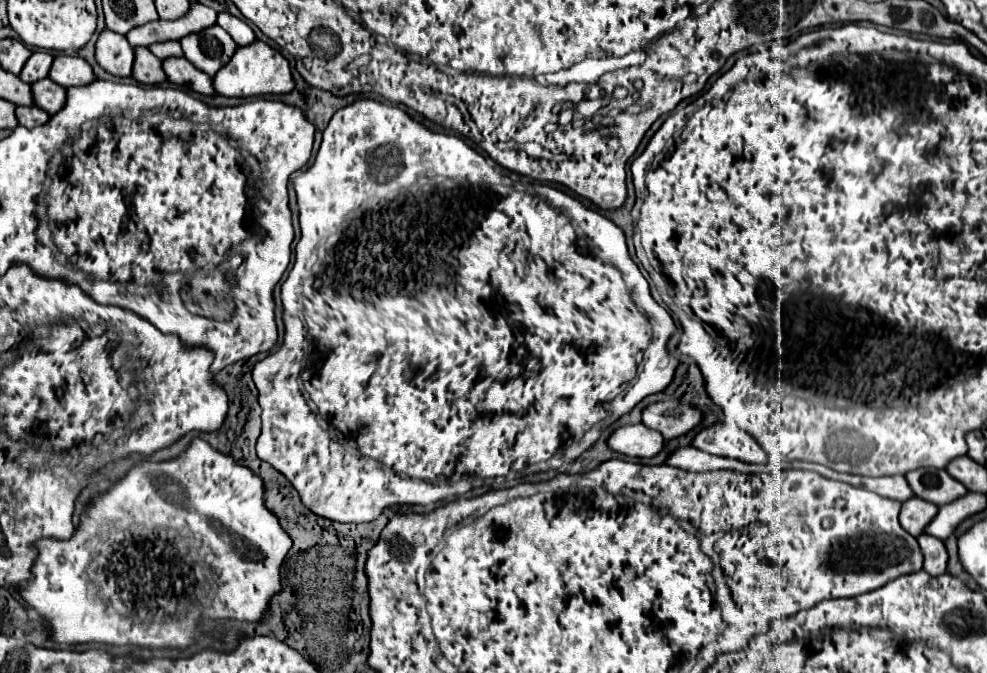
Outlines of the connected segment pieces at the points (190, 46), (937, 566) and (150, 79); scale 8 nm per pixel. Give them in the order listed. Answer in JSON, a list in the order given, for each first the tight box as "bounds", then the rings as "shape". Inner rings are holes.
[{"bounds":[181,24,237,76],"shape":[[[215,24],[203,32],[195,32],[193,36],[183,36],[181,48],[183,56],[187,56],[193,66],[209,76],[215,76],[215,72],[231,60],[237,44],[231,40],[231,36],[227,36],[227,32],[223,32],[223,28]]]},{"bounds":[917,534,947,576],"shape":[[[923,534],[923,536],[917,536],[917,542],[919,542],[919,548],[923,552],[923,568],[927,574],[931,576],[941,576],[945,574],[945,568],[947,568],[947,550],[943,546],[943,542],[935,536],[929,536],[929,534]]]},{"bounds":[133,48,167,84],"shape":[[[133,48],[135,50],[135,62],[133,62],[133,78],[141,84],[159,84],[167,76],[161,68],[161,60],[155,60],[155,56],[149,52],[149,48]]]}]

